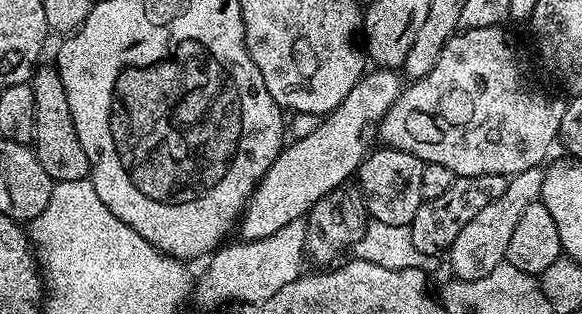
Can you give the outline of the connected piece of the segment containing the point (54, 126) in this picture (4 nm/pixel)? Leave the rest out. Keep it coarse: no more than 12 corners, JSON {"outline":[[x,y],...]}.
{"outline":[[35,68],[40,167],[55,183],[87,180],[57,68]]}

